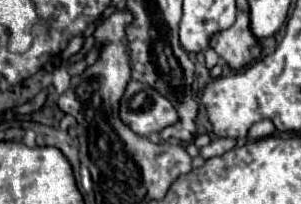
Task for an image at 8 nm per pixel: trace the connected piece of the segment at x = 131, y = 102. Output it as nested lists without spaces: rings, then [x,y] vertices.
[[[131,80],[121,98],[121,120],[139,136],[157,134],[179,122],[173,104],[153,86]]]

